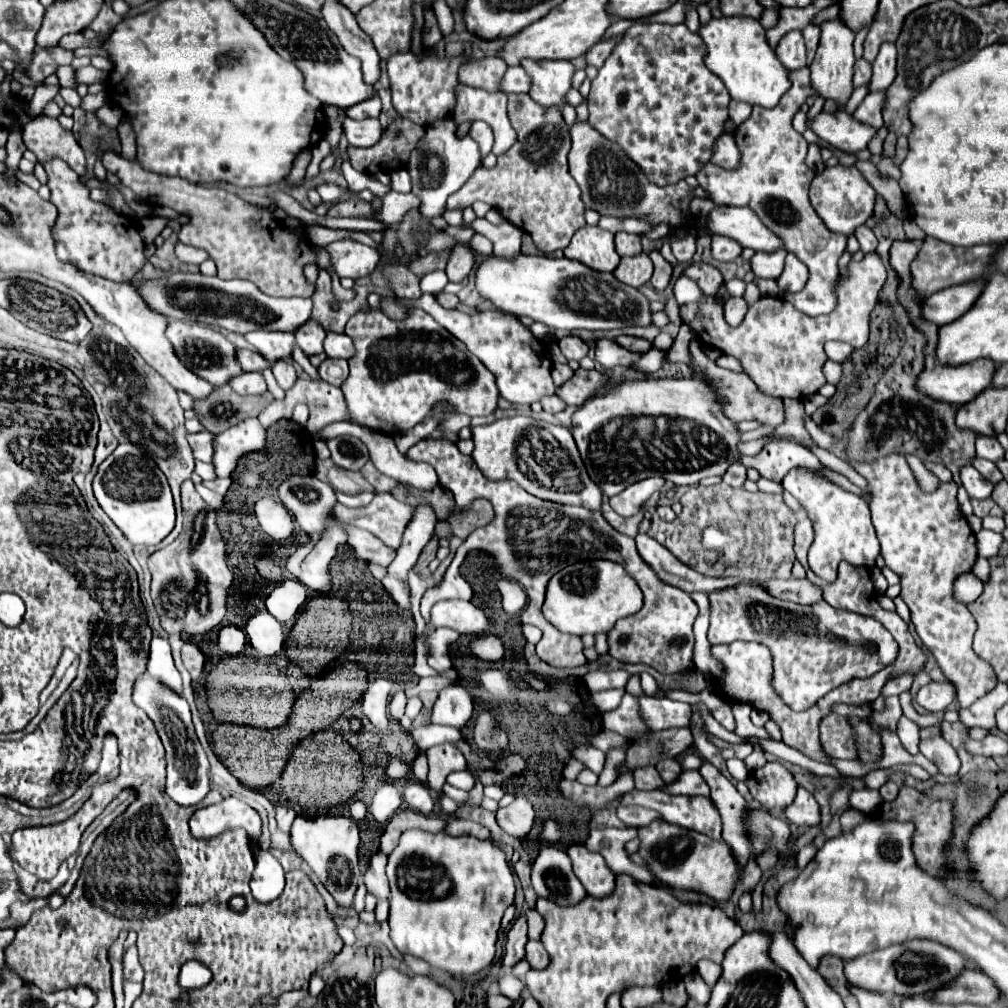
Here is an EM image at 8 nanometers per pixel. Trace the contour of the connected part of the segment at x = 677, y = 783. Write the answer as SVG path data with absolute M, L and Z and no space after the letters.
M684 770L674 782L664 784L660 790L668 794L688 794L688 796L698 796L698 794L708 796L710 794L708 784L704 782L698 770Z

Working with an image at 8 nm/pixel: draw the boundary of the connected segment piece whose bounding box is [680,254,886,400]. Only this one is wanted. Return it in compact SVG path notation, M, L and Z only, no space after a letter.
M868 254L862 262L850 260L848 274L836 282L836 308L824 316L804 316L786 300L762 296L750 308L738 328L724 320L724 304L716 296L702 296L692 304L680 306L680 318L688 324L696 336L718 348L722 354L732 354L742 362L744 372L756 382L758 390L766 396L786 400L802 400L816 394L824 384L822 372L826 364L824 344L828 340L844 340L854 348L862 348L868 340L868 316L878 302L878 292L886 282L886 268L878 254Z

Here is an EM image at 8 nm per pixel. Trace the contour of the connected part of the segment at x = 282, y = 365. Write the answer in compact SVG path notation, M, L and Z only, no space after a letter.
M278 360L272 366L272 372L274 372L274 378L276 378L276 382L280 384L282 390L290 390L294 386L294 382L296 382L296 370L288 362Z

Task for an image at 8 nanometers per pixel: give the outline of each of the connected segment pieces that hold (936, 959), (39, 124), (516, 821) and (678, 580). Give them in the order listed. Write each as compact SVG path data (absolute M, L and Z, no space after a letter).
M926 938L906 940L902 944L894 944L882 950L876 950L866 956L858 956L844 964L844 976L850 986L880 992L880 994L920 994L928 990L936 990L938 986L946 984L950 978L956 978L958 972L966 968L964 956L956 950Z
M38 116L30 120L24 126L22 136L26 148L38 156L38 162L42 162L42 158L64 158L74 172L78 172L80 176L84 174L86 170L84 152L74 140L74 134L62 130L56 118Z
M516 798L510 806L498 810L496 820L506 834L522 838L534 826L534 808L526 798Z
M648 534L636 536L636 548L638 548L638 554L644 558L644 562L658 574L658 578L686 592L710 594L734 582L742 582L740 578L708 578L694 572L692 568L682 564L668 548L664 548L660 542L650 538Z

